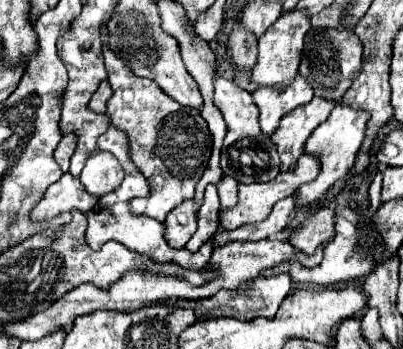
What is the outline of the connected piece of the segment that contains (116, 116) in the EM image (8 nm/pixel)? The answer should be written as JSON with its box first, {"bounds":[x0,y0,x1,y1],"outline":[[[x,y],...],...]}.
{"bounds":[101,24,211,222],"outline":[[[107,24],[101,26],[101,42],[105,68],[109,72],[109,84],[113,96],[107,102],[107,116],[111,122],[129,134],[131,158],[149,182],[149,196],[129,200],[129,210],[135,216],[149,216],[157,222],[165,222],[165,216],[177,208],[181,202],[191,200],[195,194],[195,184],[205,170],[211,152],[211,134],[207,122],[193,108],[177,104],[171,96],[165,96],[157,84],[149,78],[139,78],[131,72],[127,64],[111,50]]]}

